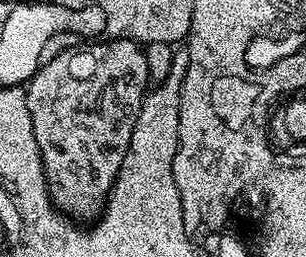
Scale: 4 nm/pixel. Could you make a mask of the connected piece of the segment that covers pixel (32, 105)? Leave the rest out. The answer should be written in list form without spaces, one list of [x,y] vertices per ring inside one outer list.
[[[130,38],[101,41],[78,46],[75,50],[62,50],[55,58],[47,57],[24,86],[28,116],[32,116],[32,132],[40,148],[46,184],[50,188],[50,200],[57,210],[74,220],[94,220],[101,215],[124,164],[136,116],[140,116],[142,99],[146,97],[151,85],[146,51],[139,43]]]

